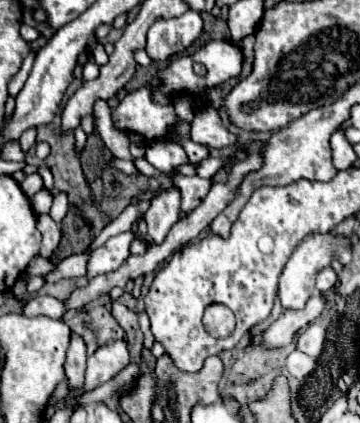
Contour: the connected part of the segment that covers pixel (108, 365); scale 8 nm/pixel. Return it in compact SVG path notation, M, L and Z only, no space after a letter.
M112 341L112 343L98 347L88 357L84 391L92 391L98 385L104 385L114 375L118 375L128 363L130 363L130 355L128 355L128 347L124 341Z

